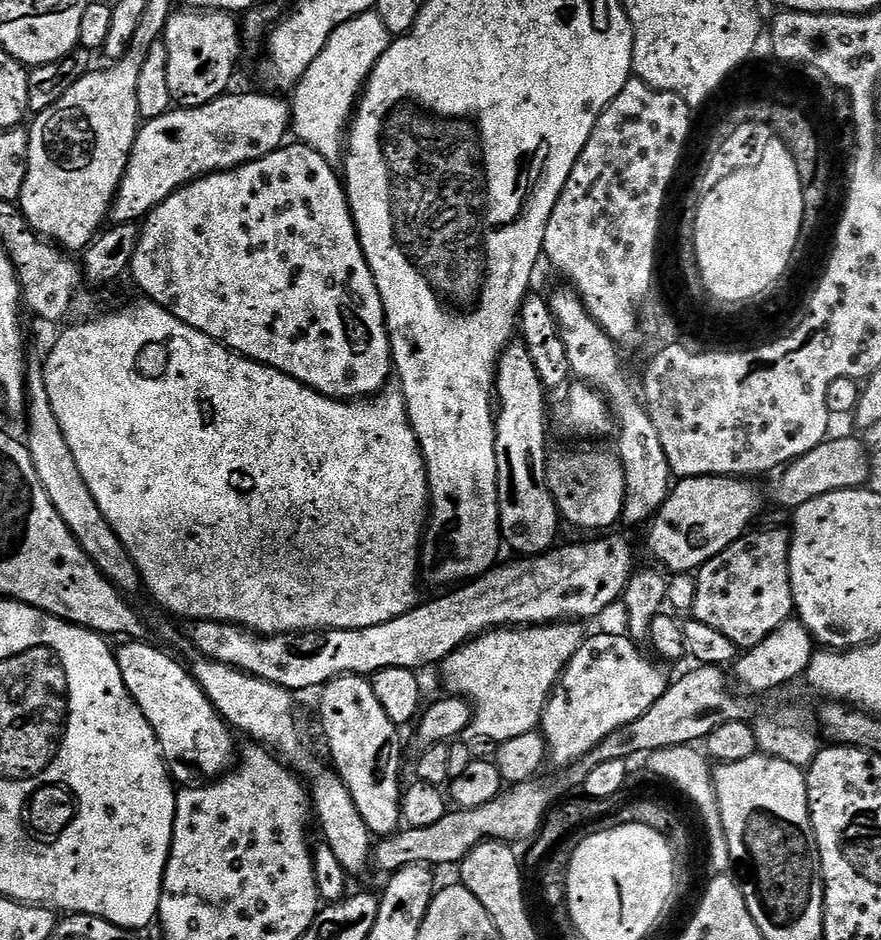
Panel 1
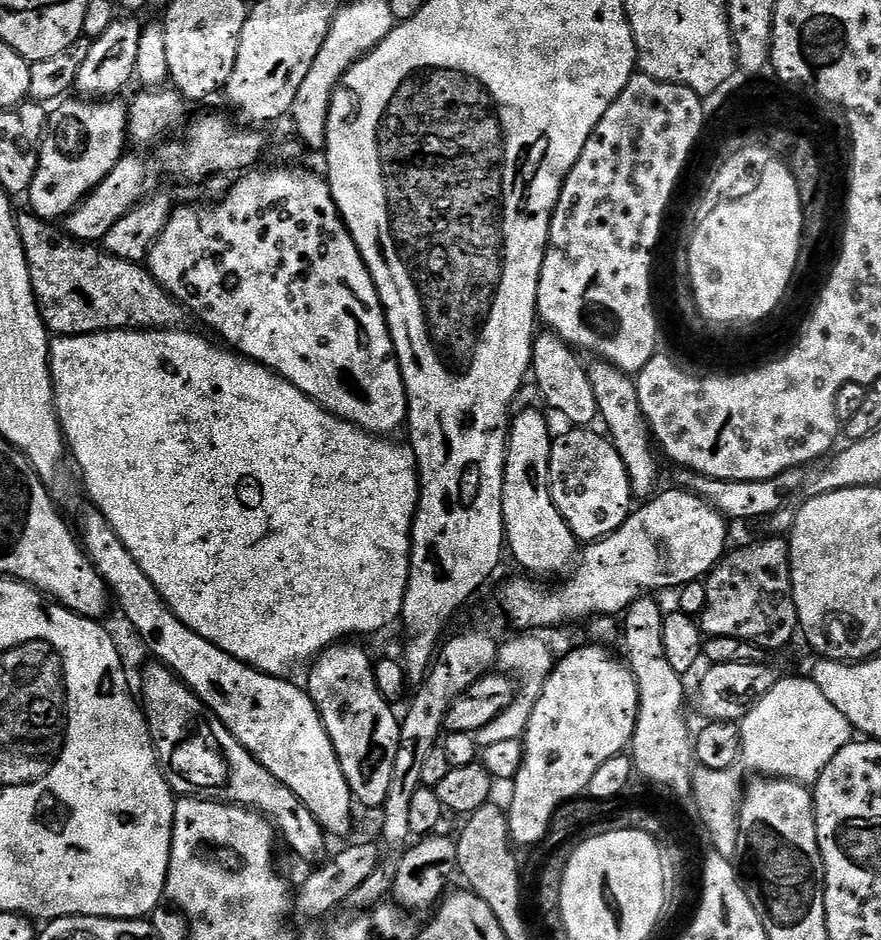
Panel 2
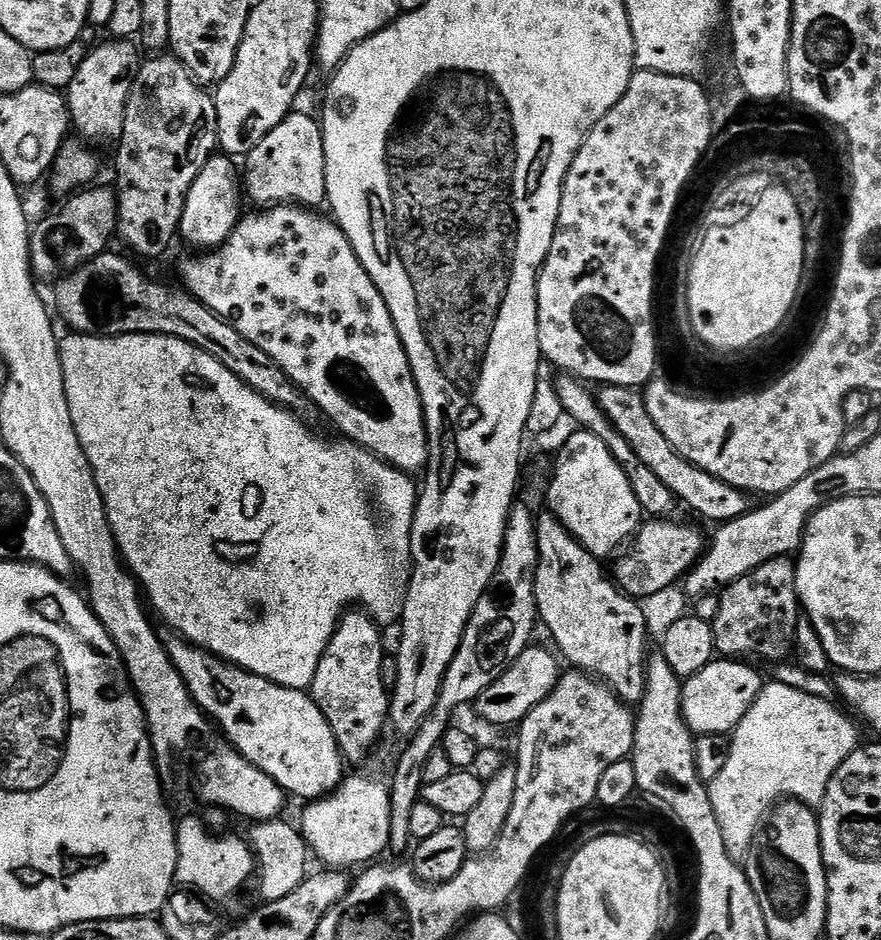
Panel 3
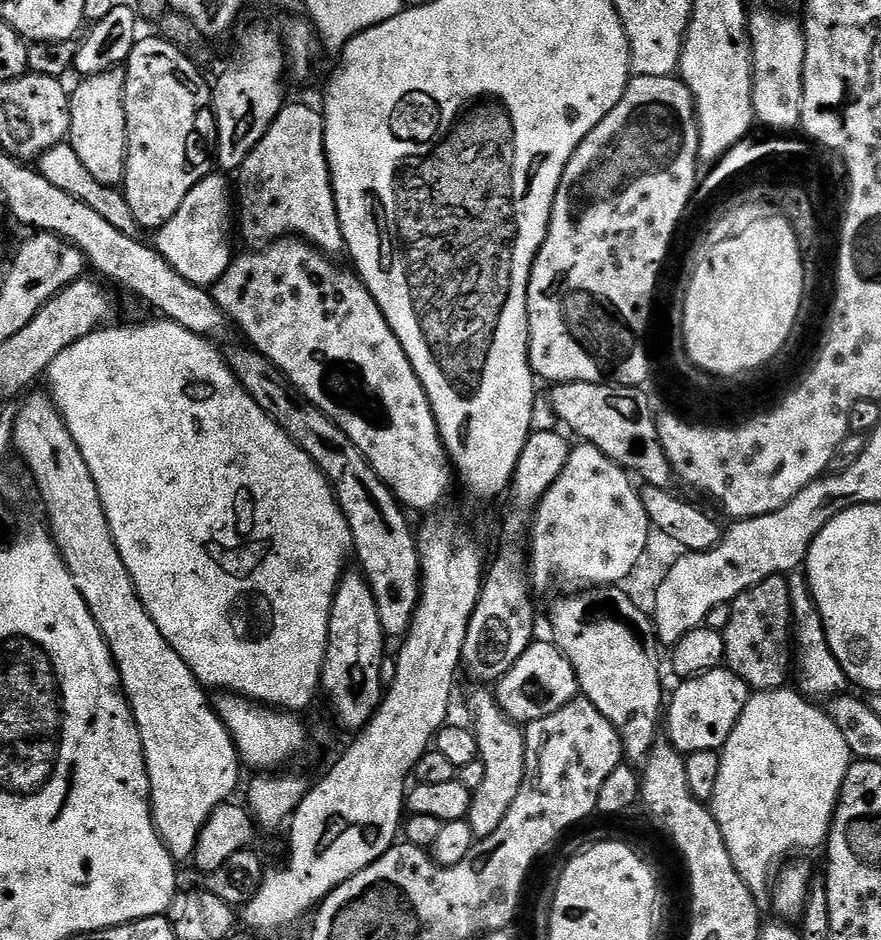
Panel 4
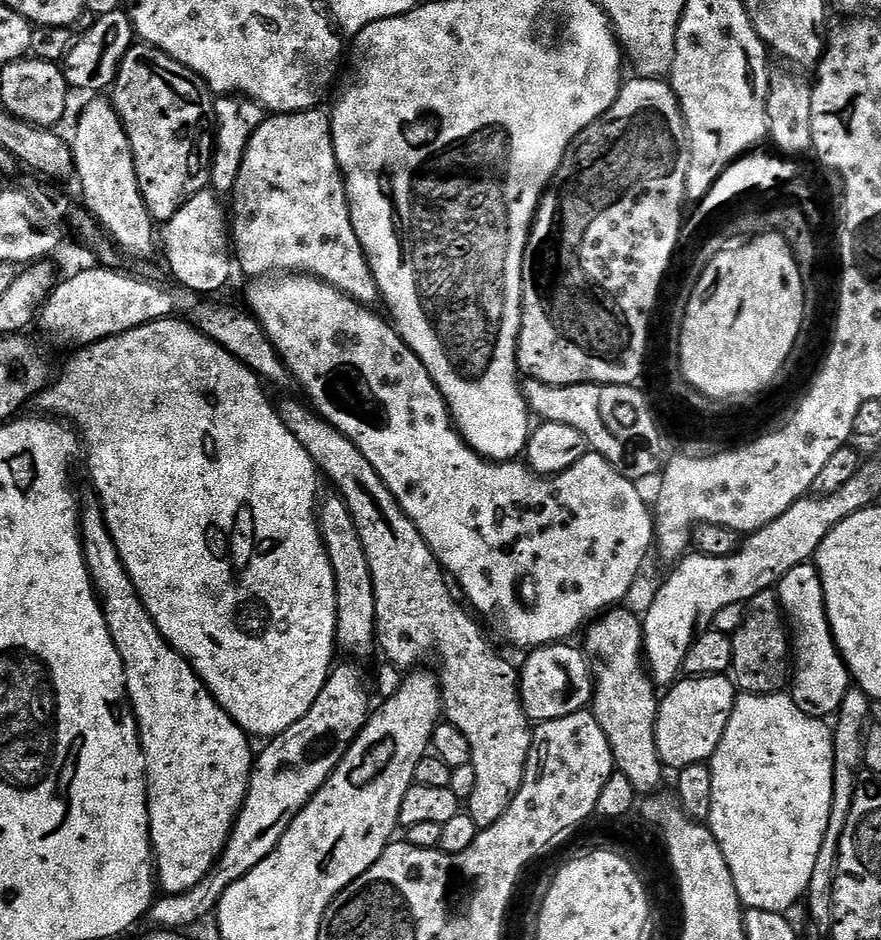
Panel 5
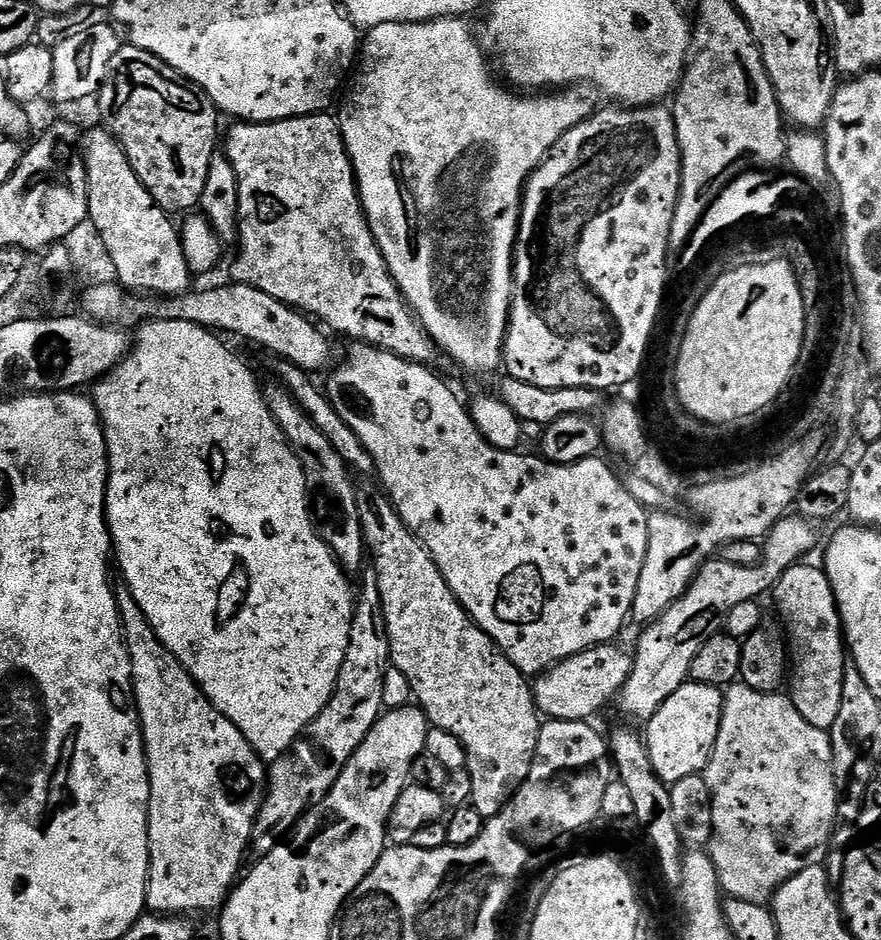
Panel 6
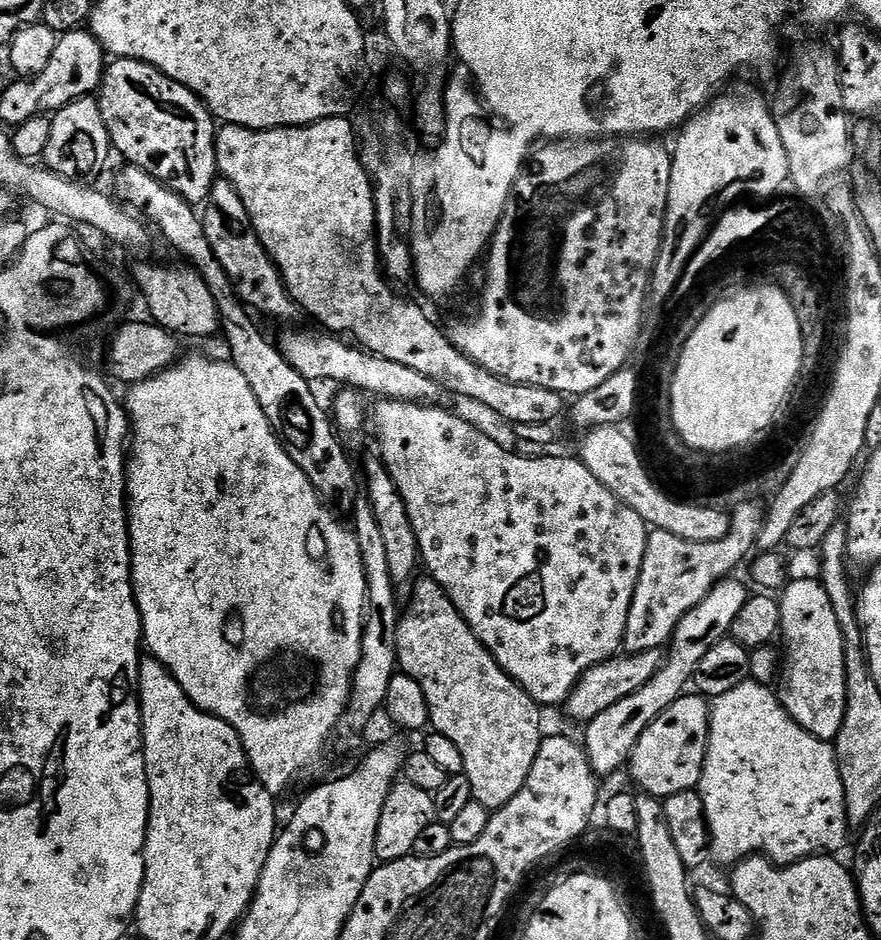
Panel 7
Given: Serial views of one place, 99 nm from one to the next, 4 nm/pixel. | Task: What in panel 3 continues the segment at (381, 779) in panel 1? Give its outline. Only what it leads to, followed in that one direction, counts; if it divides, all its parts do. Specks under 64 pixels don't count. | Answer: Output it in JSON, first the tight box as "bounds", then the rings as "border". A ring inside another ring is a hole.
{"bounds":[310,610,390,765],"border":[[[348,610],[340,618],[340,624],[336,627],[336,633],[332,636],[332,641],[326,646],[326,650],[322,654],[322,658],[318,662],[318,670],[314,674],[314,682],[310,689],[310,695],[315,704],[320,706],[322,714],[326,718],[326,722],[330,722],[330,730],[334,730],[334,738],[340,747],[340,755],[344,757],[349,765],[360,764],[372,752],[372,747],[380,740],[380,735],[383,734],[384,728],[386,732],[386,725],[389,723],[388,719],[388,705],[390,703],[389,689],[385,688],[382,682],[382,662],[386,659],[386,652],[384,652],[384,644],[380,641],[380,632],[376,629],[376,624],[367,616],[367,611],[364,610]]]}

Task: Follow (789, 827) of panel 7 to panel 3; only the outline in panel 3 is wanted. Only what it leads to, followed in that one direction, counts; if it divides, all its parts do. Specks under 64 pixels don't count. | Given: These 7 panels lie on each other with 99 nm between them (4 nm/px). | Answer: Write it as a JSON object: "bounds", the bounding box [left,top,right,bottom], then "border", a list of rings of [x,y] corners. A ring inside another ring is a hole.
{"bounds":[708,682,858,862],"border":[[[768,682],[750,706],[744,721],[731,733],[730,759],[718,773],[718,778],[708,784],[708,793],[714,806],[714,818],[718,818],[718,830],[722,830],[722,842],[726,842],[726,850],[732,860],[744,862],[748,852],[750,856],[750,849],[762,825],[785,798],[809,806],[823,802],[830,778],[834,778],[838,766],[842,766],[858,746],[855,726],[836,706],[833,701],[814,698],[814,694],[802,694],[802,690]]]}

